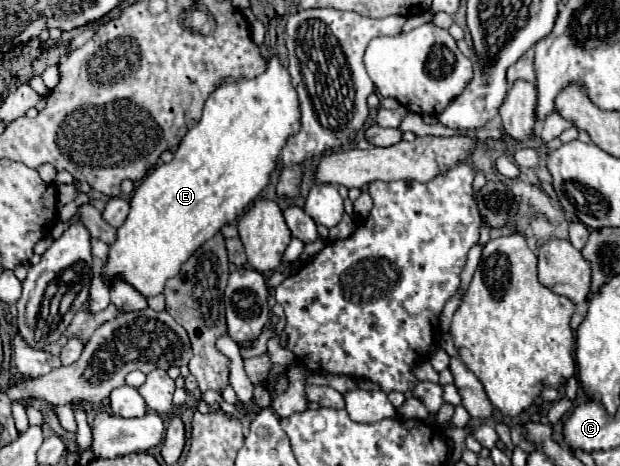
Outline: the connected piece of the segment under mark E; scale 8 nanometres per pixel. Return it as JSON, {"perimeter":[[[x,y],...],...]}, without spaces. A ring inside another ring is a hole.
{"perimeter":[[[278,58],[268,60],[264,74],[252,80],[242,78],[240,82],[224,84],[214,90],[204,104],[200,122],[182,138],[174,152],[174,160],[152,168],[152,172],[134,190],[128,218],[116,230],[116,240],[110,244],[108,260],[102,268],[102,280],[106,286],[110,288],[114,278],[122,278],[144,298],[160,294],[166,280],[180,272],[182,262],[186,262],[208,238],[220,232],[222,226],[234,222],[238,214],[242,214],[242,210],[262,192],[286,138],[300,128],[298,116],[296,90],[290,84],[288,70],[278,62]]]}

